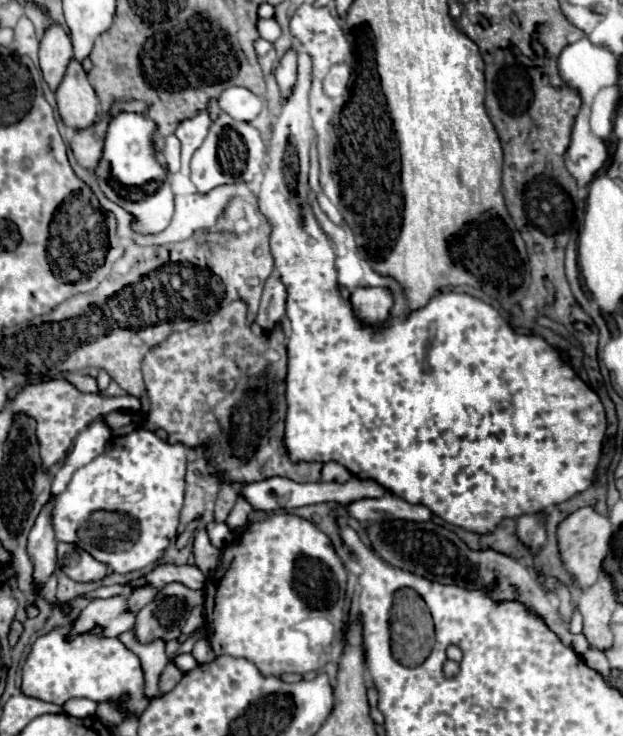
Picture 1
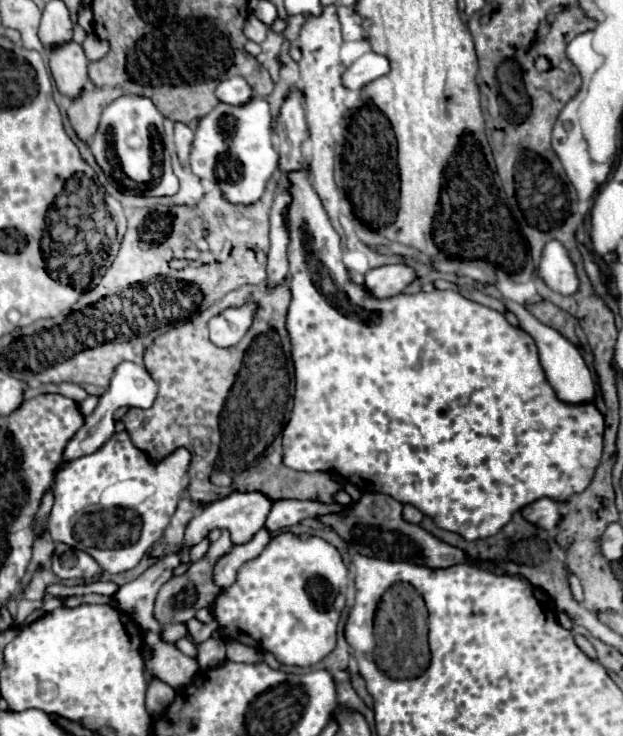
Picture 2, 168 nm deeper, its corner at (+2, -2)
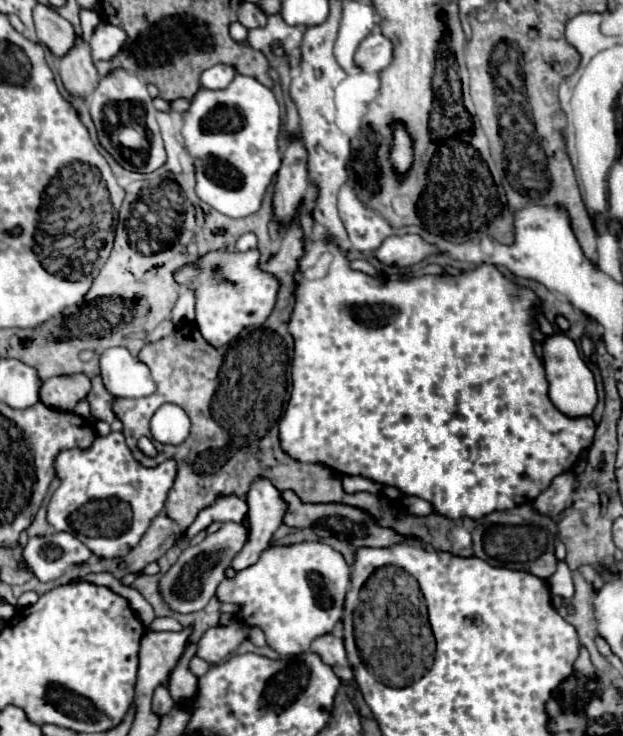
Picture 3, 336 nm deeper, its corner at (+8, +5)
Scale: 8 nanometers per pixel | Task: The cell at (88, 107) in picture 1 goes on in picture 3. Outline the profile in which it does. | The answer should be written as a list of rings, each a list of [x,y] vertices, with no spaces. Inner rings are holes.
[[[36,4],[32,10],[34,26],[38,40],[46,44],[52,54],[64,56],[76,40],[76,32],[68,20],[64,20],[52,6],[46,4]]]

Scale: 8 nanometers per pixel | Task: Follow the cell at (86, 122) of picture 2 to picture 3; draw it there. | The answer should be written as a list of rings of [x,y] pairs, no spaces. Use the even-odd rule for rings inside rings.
[[[76,36],[74,48],[70,48],[64,58],[60,58],[58,72],[70,94],[86,98],[94,90],[100,76],[92,60],[90,46],[82,36]]]

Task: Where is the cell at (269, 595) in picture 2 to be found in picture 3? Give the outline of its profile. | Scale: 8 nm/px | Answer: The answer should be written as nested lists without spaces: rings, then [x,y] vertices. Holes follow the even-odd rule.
[[[302,542],[292,546],[270,546],[260,554],[260,560],[254,566],[238,572],[232,580],[222,580],[216,594],[222,602],[240,604],[240,612],[236,616],[250,626],[260,626],[266,634],[266,642],[270,648],[280,654],[302,654],[310,648],[310,642],[314,638],[330,634],[336,622],[342,618],[348,584],[350,566],[340,552],[324,542]]]

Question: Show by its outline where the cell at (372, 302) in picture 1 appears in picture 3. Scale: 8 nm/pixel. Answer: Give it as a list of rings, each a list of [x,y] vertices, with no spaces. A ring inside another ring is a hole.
[[[404,234],[404,236],[386,238],[382,246],[376,250],[376,258],[390,266],[412,266],[434,252],[436,246],[426,242],[422,236]]]

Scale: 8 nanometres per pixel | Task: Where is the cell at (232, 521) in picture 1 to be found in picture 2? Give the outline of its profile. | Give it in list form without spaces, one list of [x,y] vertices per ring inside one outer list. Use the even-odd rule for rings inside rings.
[[[222,531],[220,539],[210,545],[208,555],[206,555],[202,561],[192,563],[192,567],[190,567],[184,575],[172,577],[166,585],[162,585],[162,589],[158,591],[156,603],[154,603],[154,617],[158,619],[160,625],[166,625],[166,623],[186,623],[188,619],[192,619],[192,617],[196,615],[198,609],[202,609],[202,607],[212,607],[216,595],[220,593],[220,587],[216,587],[214,581],[212,581],[212,569],[214,569],[214,563],[216,563],[222,555],[226,555],[230,549],[232,549],[230,533],[228,533],[228,531]]]

